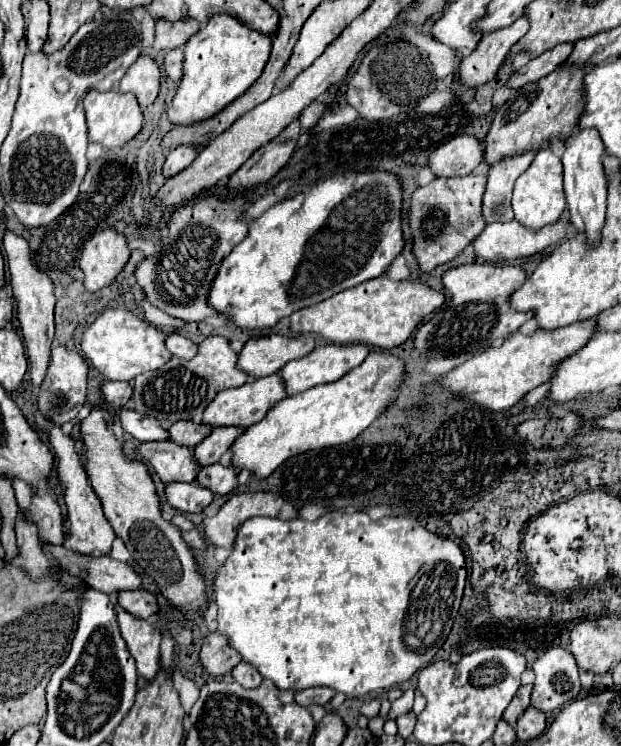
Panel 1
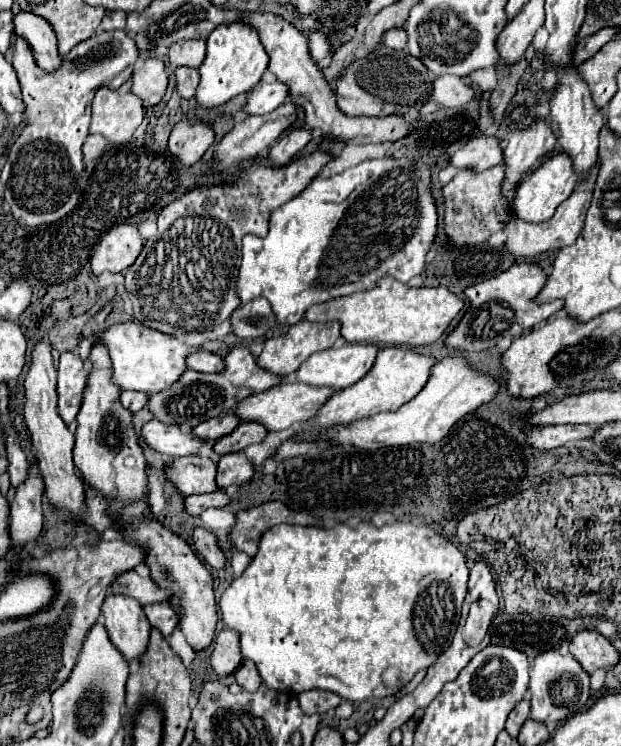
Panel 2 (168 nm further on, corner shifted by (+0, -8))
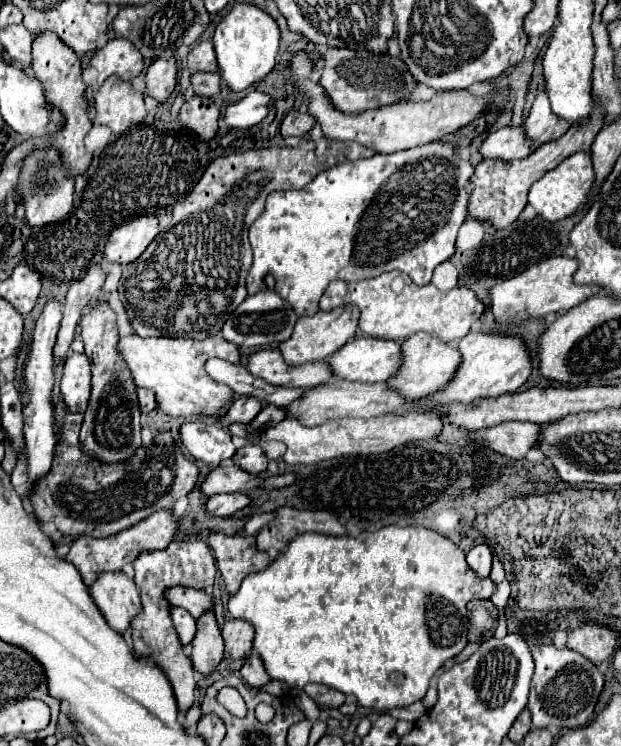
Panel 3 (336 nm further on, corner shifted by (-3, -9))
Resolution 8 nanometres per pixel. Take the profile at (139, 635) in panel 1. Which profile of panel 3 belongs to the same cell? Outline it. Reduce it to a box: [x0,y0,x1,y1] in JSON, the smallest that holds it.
[89,572,141,634]

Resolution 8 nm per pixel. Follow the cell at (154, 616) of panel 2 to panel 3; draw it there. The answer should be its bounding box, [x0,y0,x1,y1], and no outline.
[171,608,197,644]

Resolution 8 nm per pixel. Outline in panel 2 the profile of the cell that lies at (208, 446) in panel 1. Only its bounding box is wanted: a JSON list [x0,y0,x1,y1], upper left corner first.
[214,423,266,455]

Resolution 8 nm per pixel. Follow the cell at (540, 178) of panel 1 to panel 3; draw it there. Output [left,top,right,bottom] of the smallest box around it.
[529,152,595,222]

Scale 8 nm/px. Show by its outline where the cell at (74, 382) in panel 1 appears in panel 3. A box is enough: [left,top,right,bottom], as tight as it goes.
[61,354,91,412]

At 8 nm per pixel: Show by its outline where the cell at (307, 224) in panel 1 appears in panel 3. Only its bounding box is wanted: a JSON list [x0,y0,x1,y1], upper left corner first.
[247,142,473,316]

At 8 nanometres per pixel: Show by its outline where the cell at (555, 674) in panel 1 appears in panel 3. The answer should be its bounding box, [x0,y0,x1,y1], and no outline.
[529,644,605,728]

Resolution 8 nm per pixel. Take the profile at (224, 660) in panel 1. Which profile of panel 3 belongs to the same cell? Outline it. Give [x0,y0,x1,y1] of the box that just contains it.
[223,618,255,668]

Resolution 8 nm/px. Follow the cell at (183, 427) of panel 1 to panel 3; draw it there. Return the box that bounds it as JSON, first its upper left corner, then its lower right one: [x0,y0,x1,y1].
[221,396,263,426]

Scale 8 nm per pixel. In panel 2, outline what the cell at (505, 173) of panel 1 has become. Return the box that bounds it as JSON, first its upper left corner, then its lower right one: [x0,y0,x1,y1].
[502,119,556,201]

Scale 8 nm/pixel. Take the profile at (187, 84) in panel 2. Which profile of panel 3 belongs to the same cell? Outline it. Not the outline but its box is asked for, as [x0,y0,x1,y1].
[191,72,221,96]

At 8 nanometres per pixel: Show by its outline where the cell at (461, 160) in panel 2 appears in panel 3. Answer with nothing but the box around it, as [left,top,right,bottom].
[481,126,533,160]

